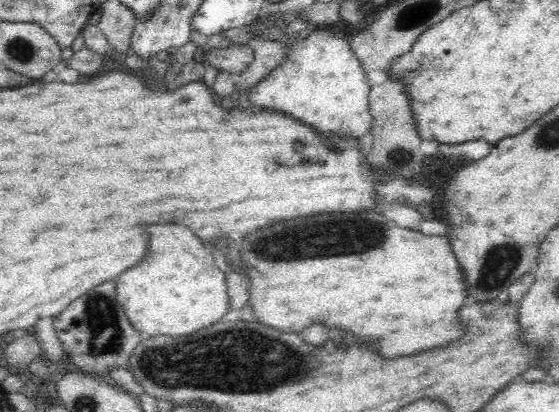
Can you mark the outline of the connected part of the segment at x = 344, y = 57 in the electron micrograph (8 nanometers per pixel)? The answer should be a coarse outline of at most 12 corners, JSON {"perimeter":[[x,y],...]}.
{"perimeter":[[345,32],[296,40],[251,90],[325,136],[371,130],[371,87]]}

